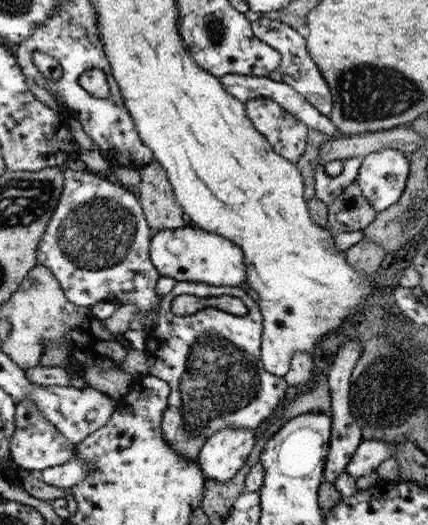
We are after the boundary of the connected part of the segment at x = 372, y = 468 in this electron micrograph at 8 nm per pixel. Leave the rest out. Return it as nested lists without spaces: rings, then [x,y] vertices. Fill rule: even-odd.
[[[363,439],[349,465],[346,466],[345,472],[356,479],[375,473],[382,462],[393,458],[396,450],[397,446],[388,442]]]

